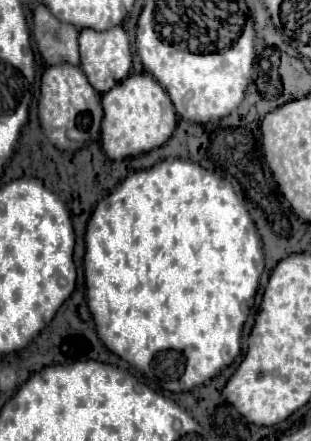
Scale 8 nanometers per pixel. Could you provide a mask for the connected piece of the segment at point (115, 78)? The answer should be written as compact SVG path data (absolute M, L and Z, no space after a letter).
M112 27L110 31L94 31L94 29L84 29L78 37L80 41L80 67L86 73L90 85L98 93L110 91L114 85L118 85L122 79L130 75L132 69L132 51L130 51L130 41L124 31L124 27Z

